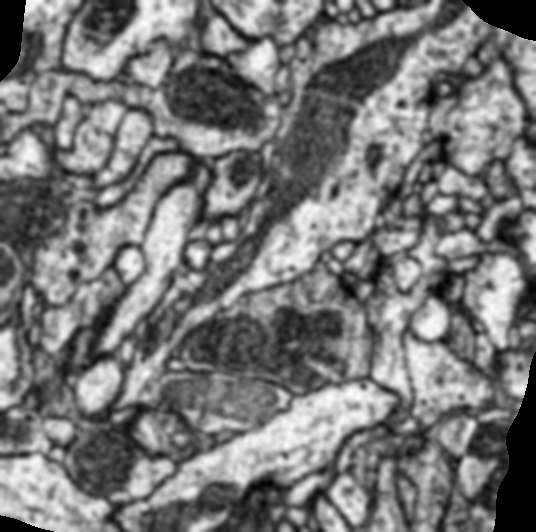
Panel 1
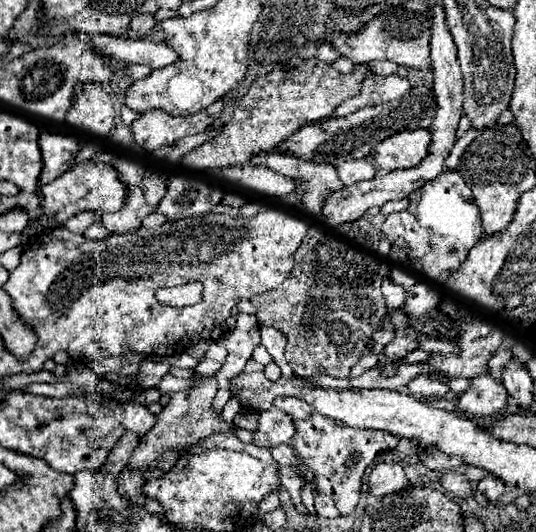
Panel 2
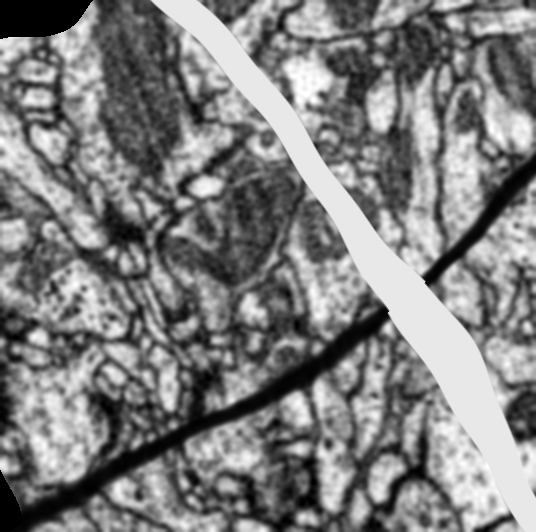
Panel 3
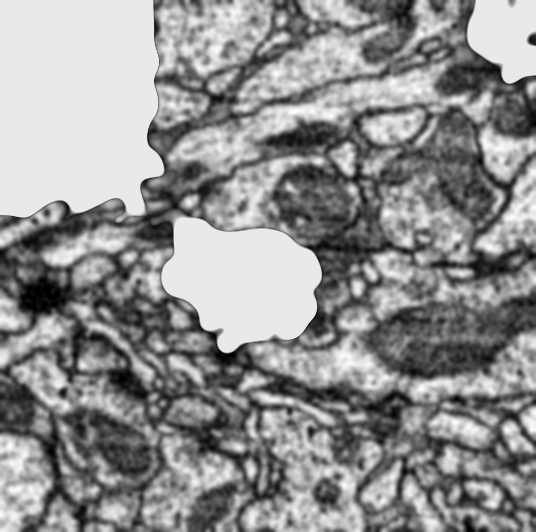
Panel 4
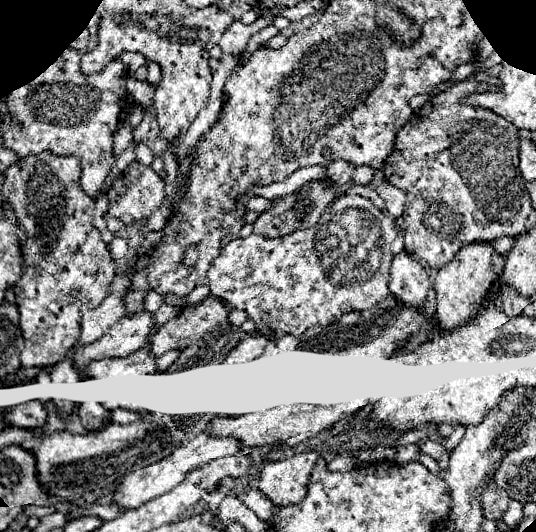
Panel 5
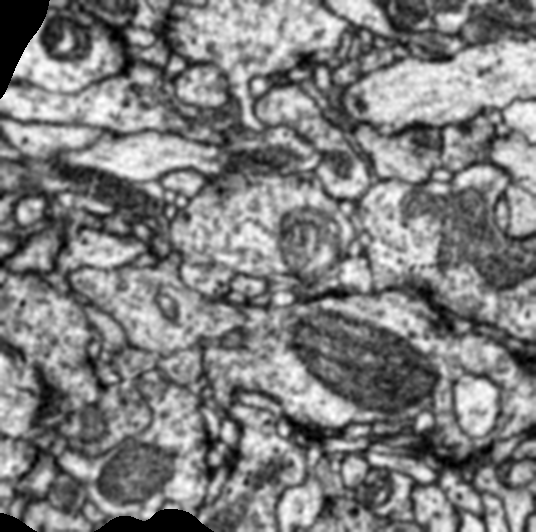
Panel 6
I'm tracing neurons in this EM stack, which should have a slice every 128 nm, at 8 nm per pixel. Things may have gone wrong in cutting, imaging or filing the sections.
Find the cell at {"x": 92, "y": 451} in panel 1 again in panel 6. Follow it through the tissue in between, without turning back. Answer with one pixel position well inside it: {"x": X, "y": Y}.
{"x": 526, "y": 213}

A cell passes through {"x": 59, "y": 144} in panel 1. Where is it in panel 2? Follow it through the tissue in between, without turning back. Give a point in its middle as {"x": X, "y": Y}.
{"x": 135, "y": 52}

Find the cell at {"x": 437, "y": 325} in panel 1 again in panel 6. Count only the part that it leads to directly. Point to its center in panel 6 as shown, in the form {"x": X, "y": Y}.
{"x": 166, "y": 462}

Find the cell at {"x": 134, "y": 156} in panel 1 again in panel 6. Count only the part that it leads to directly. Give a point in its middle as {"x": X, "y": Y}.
{"x": 203, "y": 86}

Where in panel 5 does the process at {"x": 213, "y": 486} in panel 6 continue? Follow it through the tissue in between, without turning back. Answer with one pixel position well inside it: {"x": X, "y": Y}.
{"x": 132, "y": 60}

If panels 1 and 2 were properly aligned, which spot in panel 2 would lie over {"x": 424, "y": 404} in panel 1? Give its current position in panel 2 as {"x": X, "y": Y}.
{"x": 366, "y": 440}

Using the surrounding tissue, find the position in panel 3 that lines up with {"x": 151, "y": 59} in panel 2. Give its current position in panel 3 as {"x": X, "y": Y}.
{"x": 529, "y": 287}

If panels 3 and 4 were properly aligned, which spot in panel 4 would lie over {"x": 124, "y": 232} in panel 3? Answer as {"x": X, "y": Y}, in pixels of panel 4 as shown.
{"x": 357, "y": 387}

